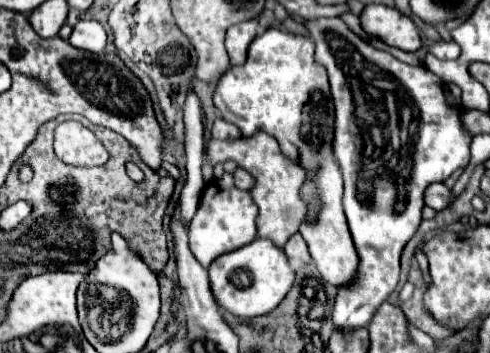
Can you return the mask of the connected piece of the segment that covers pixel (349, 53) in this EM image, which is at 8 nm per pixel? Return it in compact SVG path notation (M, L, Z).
M321 18L321 20L305 20L305 28L309 30L309 36L315 40L317 44L317 52L315 52L315 58L327 68L329 72L329 84L331 84L331 96L333 96L333 104L335 104L335 158L339 162L339 168L341 168L341 174L343 174L343 180L345 180L345 196L343 196L343 208L345 208L345 216L347 216L347 222L349 222L349 230L351 230L351 236L353 236L353 242L355 242L355 248L359 252L359 274L357 274L357 280L351 284L351 286L345 286L345 288L339 288L337 292L337 298L335 298L335 308L333 308L333 330L339 330L343 334L347 332L353 332L353 330L359 330L359 328L367 328L369 322L371 322L371 316L377 312L377 308L387 300L387 296L395 290L397 282L399 282L399 256L401 256L401 250L403 246L407 244L407 240L417 232L419 224L421 224L421 212L423 212L423 192L429 184L433 182L445 182L455 170L463 170L467 168L469 160L471 160L471 152L469 152L469 146L471 146L471 134L463 128L463 122L461 122L461 110L455 110L447 98L445 98L445 84L441 78L435 78L431 82L431 70L427 66L409 66L401 60L397 60L395 56L391 56L389 52L383 52L375 46L371 46L369 42L365 42L363 38L359 38L341 18Z

